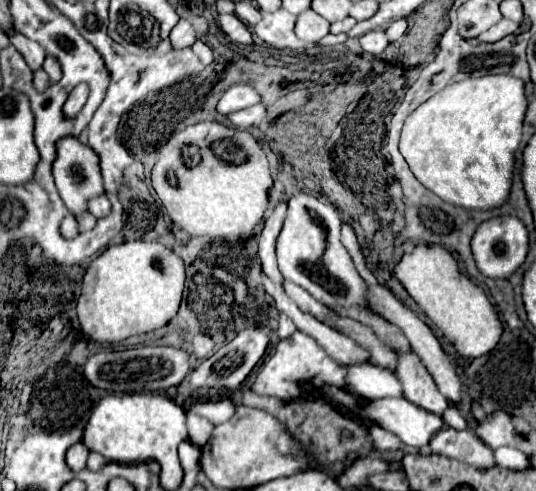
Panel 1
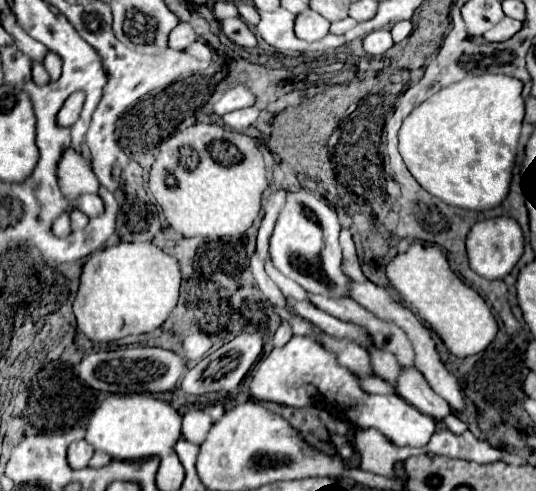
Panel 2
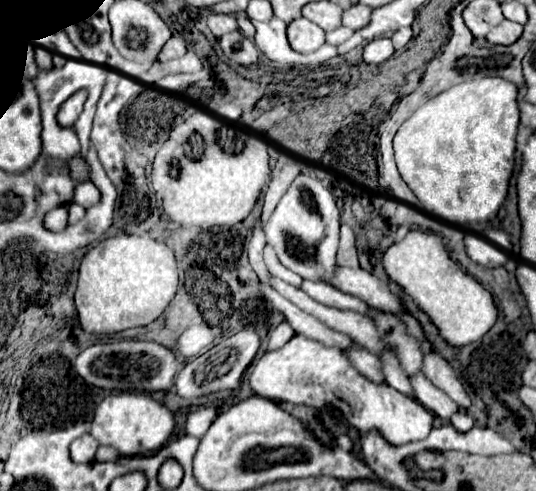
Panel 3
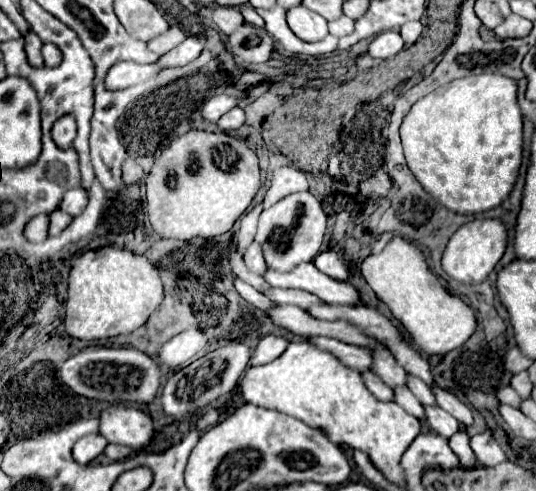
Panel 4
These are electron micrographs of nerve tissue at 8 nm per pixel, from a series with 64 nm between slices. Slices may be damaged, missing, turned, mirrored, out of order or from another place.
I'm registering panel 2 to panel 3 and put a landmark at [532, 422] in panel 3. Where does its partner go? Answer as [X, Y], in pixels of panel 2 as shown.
[528, 431]

